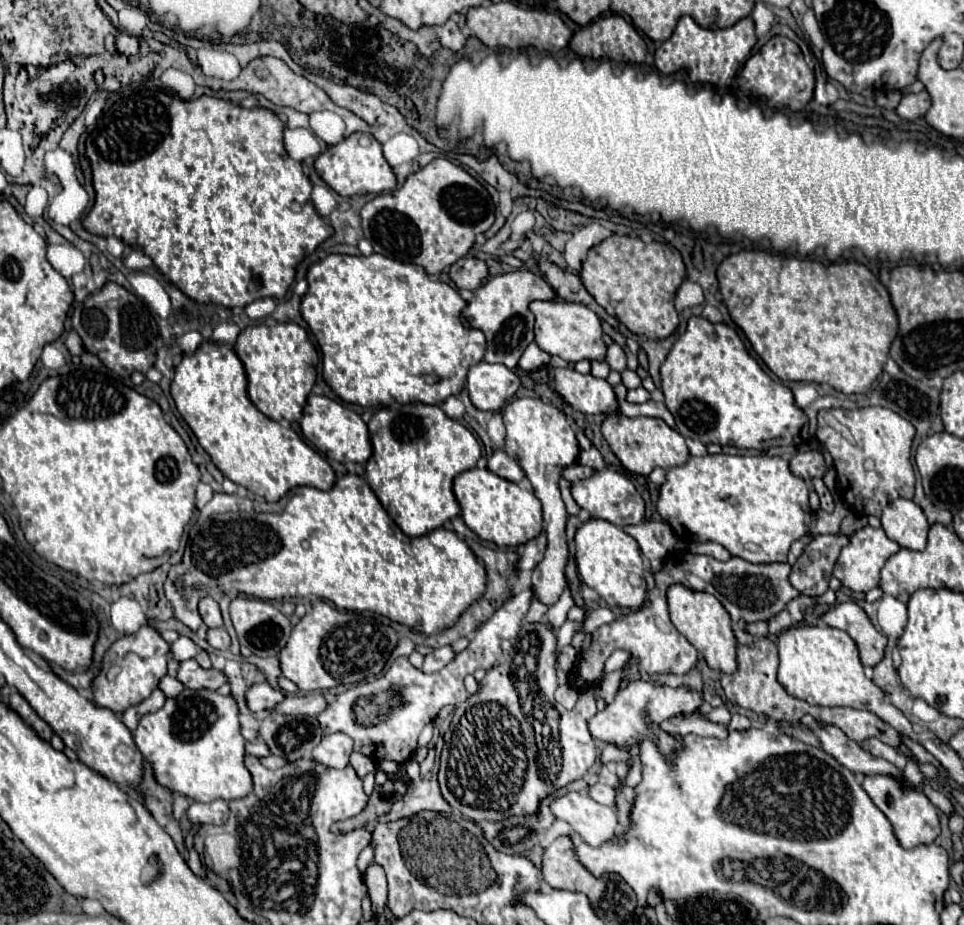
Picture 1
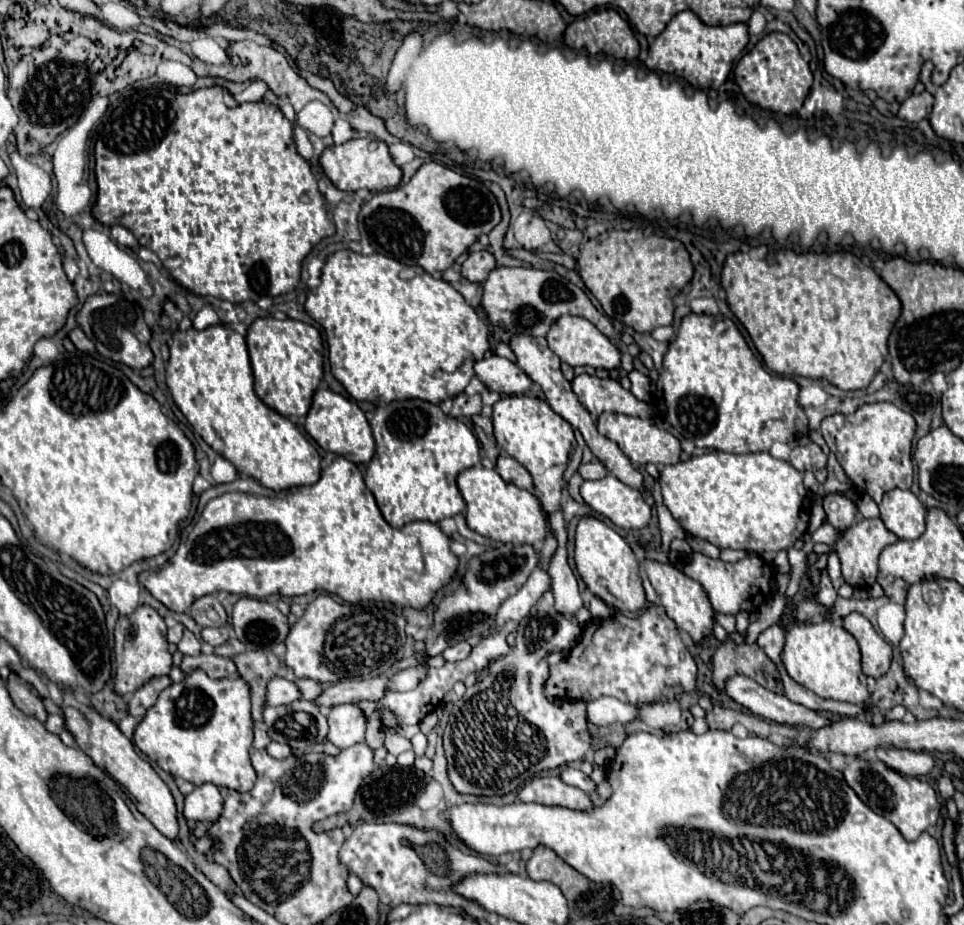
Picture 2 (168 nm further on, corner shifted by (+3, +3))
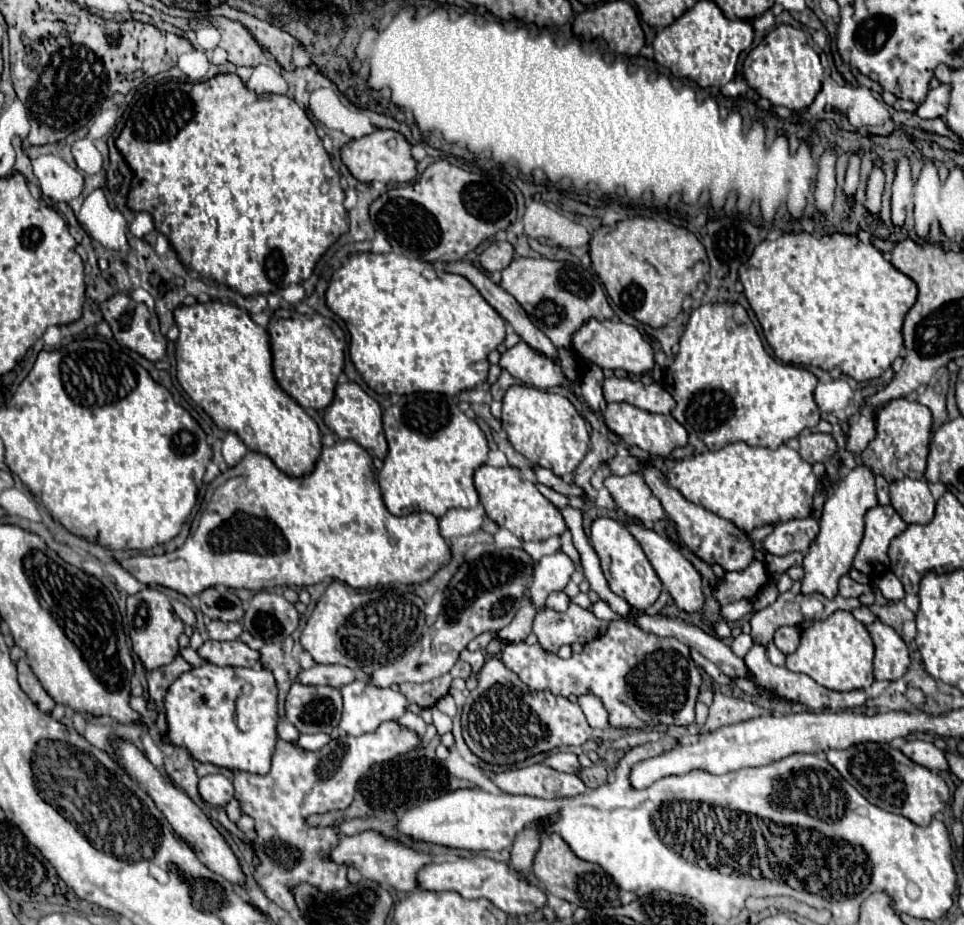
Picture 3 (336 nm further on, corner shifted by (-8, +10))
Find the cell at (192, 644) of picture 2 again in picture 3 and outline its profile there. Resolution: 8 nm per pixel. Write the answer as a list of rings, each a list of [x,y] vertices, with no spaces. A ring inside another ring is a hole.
[[[171,601],[173,603],[173,609],[175,609],[175,613],[177,613],[177,617],[183,621],[183,623],[187,623],[187,625],[195,625],[195,613],[187,607],[187,605],[183,605],[181,601]]]

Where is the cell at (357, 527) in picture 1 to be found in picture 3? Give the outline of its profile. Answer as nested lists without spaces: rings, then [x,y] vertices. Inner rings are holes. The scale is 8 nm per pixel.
[[[351,439],[337,441],[333,447],[323,447],[315,471],[309,477],[291,479],[281,473],[269,457],[249,451],[237,467],[221,473],[215,483],[217,481],[227,483],[215,489],[197,531],[185,541],[181,549],[177,549],[173,555],[135,555],[121,561],[121,567],[143,585],[163,585],[185,597],[193,597],[213,585],[261,591],[265,587],[287,583],[289,587],[301,589],[321,583],[325,577],[343,581],[353,589],[369,589],[395,581],[403,585],[415,585],[431,579],[453,557],[449,543],[441,535],[437,517],[431,513],[395,517],[387,511],[375,481],[371,457],[359,443]]]

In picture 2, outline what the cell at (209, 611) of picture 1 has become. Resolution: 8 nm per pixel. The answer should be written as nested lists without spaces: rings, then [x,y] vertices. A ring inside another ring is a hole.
[[[214,594],[202,596],[198,598],[192,606],[190,606],[190,616],[196,620],[198,626],[224,626],[228,616],[226,610],[222,608],[222,604],[218,602],[218,598]]]

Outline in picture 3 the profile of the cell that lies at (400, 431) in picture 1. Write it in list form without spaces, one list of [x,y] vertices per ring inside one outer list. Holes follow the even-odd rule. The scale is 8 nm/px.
[[[437,393],[403,395],[399,403],[383,411],[383,429],[389,443],[389,453],[377,479],[381,485],[383,501],[393,515],[403,517],[417,511],[427,511],[435,517],[443,517],[451,507],[469,509],[479,505],[479,495],[473,487],[473,471],[487,461],[489,445],[481,427],[457,407],[453,397]]]

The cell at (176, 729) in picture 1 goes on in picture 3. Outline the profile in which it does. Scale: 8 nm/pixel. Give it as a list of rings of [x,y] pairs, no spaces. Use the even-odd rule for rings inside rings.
[[[205,661],[201,667],[191,669],[189,673],[183,673],[177,681],[173,681],[165,695],[165,717],[167,735],[163,735],[163,741],[175,747],[183,747],[191,755],[191,759],[227,767],[231,771],[247,771],[253,775],[269,773],[271,755],[277,739],[277,687],[275,677],[269,669],[219,667]]]

